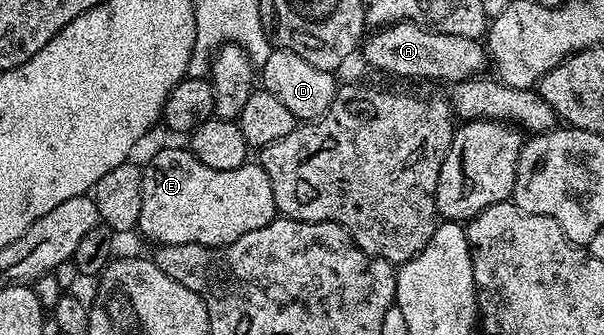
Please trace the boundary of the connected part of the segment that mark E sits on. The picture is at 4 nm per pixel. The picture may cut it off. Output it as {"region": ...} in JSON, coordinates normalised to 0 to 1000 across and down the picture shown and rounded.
{"region":[[[315,442],[263,445],[243,493],[235,496],[232,534],[233,642],[228,693],[237,693],[247,716],[263,731],[298,731],[326,725],[328,731],[377,731],[425,678],[439,678],[455,657],[459,627],[452,594],[452,558],[445,549],[445,522],[425,487],[407,487],[389,507],[354,507],[333,487]]]}

